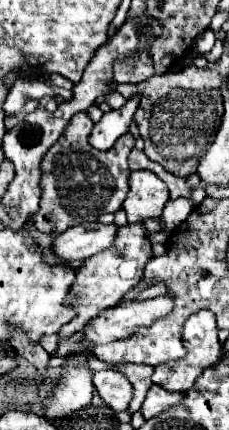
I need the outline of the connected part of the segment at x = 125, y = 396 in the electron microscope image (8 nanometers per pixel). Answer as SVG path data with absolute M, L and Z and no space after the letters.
M119 370L95 372L93 384L99 396L105 400L105 404L113 410L127 410L129 402L133 400L133 384Z

